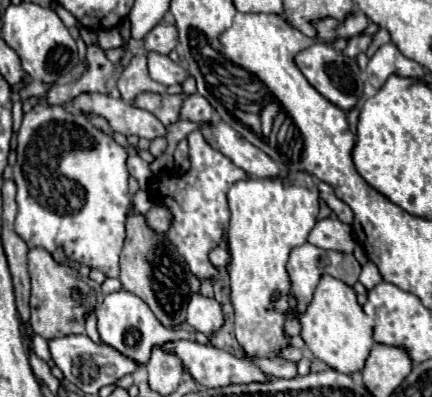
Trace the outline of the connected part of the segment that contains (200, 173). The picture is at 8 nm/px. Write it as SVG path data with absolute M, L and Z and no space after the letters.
M198 130L188 134L188 146L190 146L190 170L182 176L166 178L166 182L164 178L152 180L148 190L154 202L156 202L156 192L158 192L160 202L168 206L174 216L172 228L166 232L168 240L176 244L178 252L186 258L190 270L200 280L204 280L216 274L216 268L208 262L208 252L214 246L218 246L218 242L222 240L222 230L228 224L226 192L234 182L248 178L248 174L242 168L234 166L224 154L210 148Z

